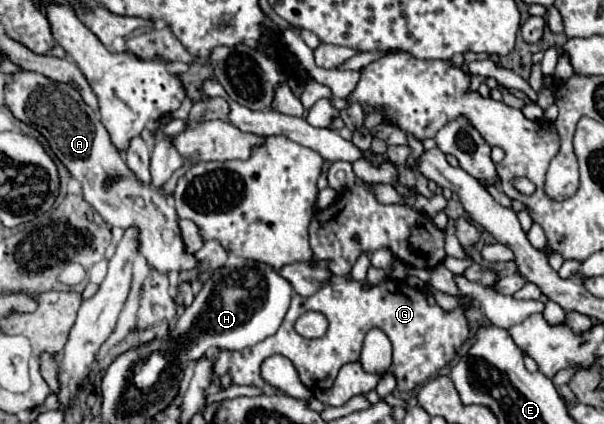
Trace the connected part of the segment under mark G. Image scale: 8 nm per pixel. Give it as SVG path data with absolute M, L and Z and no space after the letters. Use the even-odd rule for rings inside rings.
M333 275L315 295L311 297L301 297L293 295L291 297L291 307L279 327L279 331L273 337L267 337L265 341L259 341L257 345L243 349L243 351L225 351L221 349L217 359L213 361L213 371L221 377L229 373L233 377L233 383L237 385L255 385L255 387L265 387L265 381L261 381L261 361L265 361L271 355L283 355L287 357L299 377L301 383L311 389L313 393L325 391L333 387L333 381L337 379L337 373L341 365L347 365L349 361L357 361L361 347L363 347L363 337L367 335L369 329L381 329L389 337L393 345L393 377L397 379L397 391L411 391L413 387L429 381L441 367L445 367L451 357L455 355L455 349L449 351L449 345L441 343L441 347L435 347L435 357L429 357L429 347L417 333L431 333L431 327L445 327L451 325L447 323L447 311L443 311L437 303L431 305L427 297L413 287L407 287L405 281L395 281L395 279L385 279L377 285L365 285L363 281L355 281L351 277L337 277ZM307 311L319 311L327 317L329 329L323 337L319 339L305 339L301 337L293 325L299 315Z

